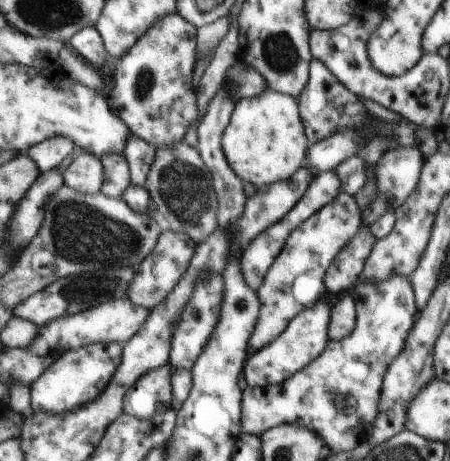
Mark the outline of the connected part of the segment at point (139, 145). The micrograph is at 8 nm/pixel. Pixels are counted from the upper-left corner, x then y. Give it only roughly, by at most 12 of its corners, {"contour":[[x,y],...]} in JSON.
{"contour":[[131,133],[123,152],[132,184],[144,187],[156,148]]}

